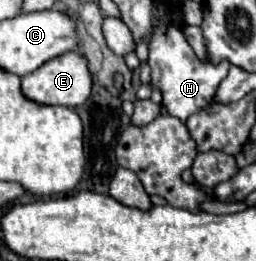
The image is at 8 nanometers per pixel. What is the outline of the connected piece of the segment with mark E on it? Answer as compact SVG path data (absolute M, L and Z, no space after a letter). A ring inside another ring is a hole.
M65 52L43 66L39 66L35 72L21 78L21 92L27 100L33 100L37 104L49 104L49 106L67 106L75 108L83 104L91 94L91 72L87 68L87 60L75 52Z

